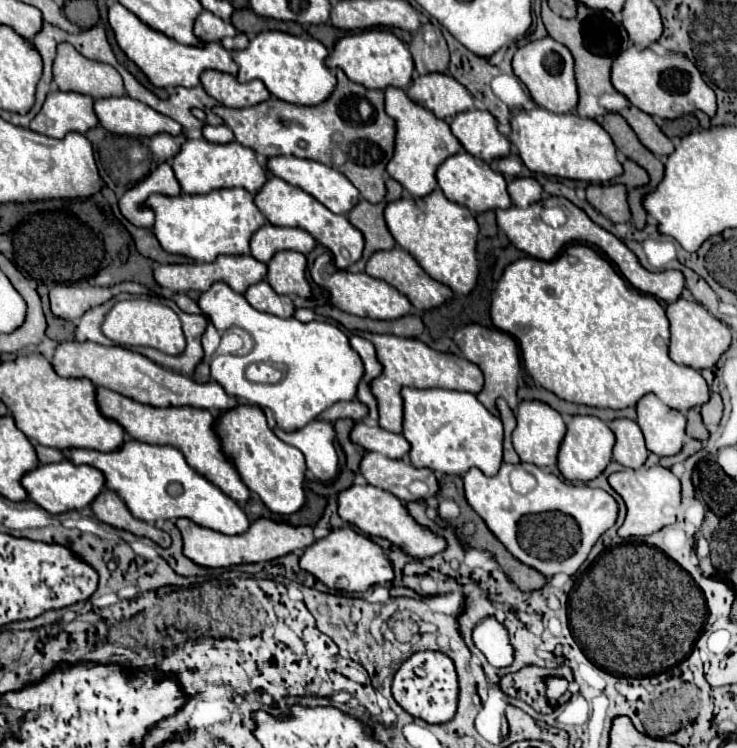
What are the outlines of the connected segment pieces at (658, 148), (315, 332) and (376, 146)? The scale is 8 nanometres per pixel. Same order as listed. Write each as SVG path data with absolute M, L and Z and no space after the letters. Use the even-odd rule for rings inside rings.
M628 104L628 108L624 108L624 118L628 120L630 128L636 132L638 140L656 156L664 158L668 154L674 152L674 144L664 136L664 132L658 128L658 124L652 120L650 114L638 110L636 106Z
M224 282L212 284L212 288L200 296L198 306L218 330L238 326L254 338L254 348L248 356L216 356L210 362L212 378L224 386L228 394L254 406L270 408L274 412L276 424L284 432L302 430L310 420L314 420L332 404L356 398L358 382L364 376L364 364L358 352L352 350L348 336L338 326L328 322L302 324L296 318L278 318L266 312L258 312L246 302L242 294L234 292ZM252 362L274 362L282 368L288 368L288 376L276 384L248 382L244 370Z
M340 68L334 72L338 84L330 98L318 106L296 106L270 96L266 102L242 110L216 106L214 114L218 114L232 128L240 144L266 158L292 154L296 158L308 158L326 166L334 166L332 150L334 146L342 148L348 156L348 162L336 168L360 190L368 202L382 202L386 196L384 172L394 154L396 122L384 112L384 90L368 90L348 80Z

